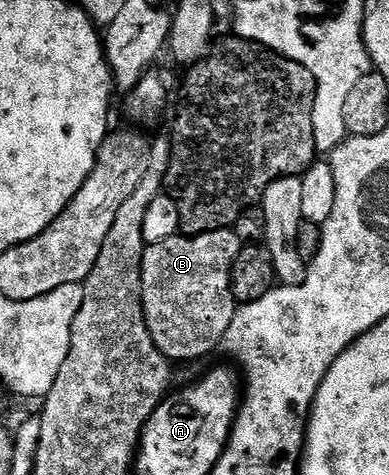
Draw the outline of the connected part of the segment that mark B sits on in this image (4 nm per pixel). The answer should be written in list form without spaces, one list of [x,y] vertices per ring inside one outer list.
[[[231,229],[207,231],[203,235],[178,233],[167,240],[144,246],[139,282],[143,292],[143,316],[153,337],[153,345],[157,345],[168,361],[180,359],[187,363],[190,359],[203,359],[214,347],[216,350],[222,344],[225,329],[229,329],[229,321],[233,321],[237,306],[231,292],[231,270],[240,246],[239,238]]]

